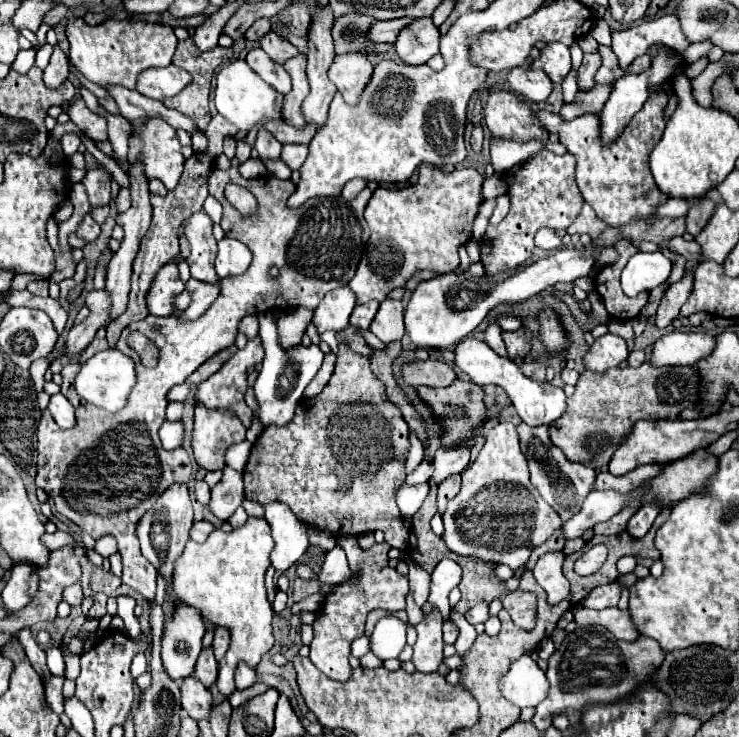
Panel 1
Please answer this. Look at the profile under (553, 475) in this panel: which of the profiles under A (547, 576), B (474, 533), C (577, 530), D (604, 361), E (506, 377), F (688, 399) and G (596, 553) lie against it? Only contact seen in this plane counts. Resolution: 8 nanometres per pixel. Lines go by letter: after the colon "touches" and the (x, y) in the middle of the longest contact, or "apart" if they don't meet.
A: apart
B: touches (531, 482)
C: touches (579, 508)
D: apart
E: touches (534, 426)
F: touches (565, 454)
G: apart

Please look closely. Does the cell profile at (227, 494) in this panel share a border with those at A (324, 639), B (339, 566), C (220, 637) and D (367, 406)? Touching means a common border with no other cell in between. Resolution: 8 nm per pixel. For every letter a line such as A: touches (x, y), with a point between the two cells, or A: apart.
A: apart
B: apart
C: apart
D: touches (243, 485)

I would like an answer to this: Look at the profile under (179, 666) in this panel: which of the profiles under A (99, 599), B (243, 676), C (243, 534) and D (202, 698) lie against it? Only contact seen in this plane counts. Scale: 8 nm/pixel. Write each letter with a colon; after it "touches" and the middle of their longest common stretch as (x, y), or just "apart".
A: apart
B: apart
C: touches (194, 608)
D: touches (185, 677)

